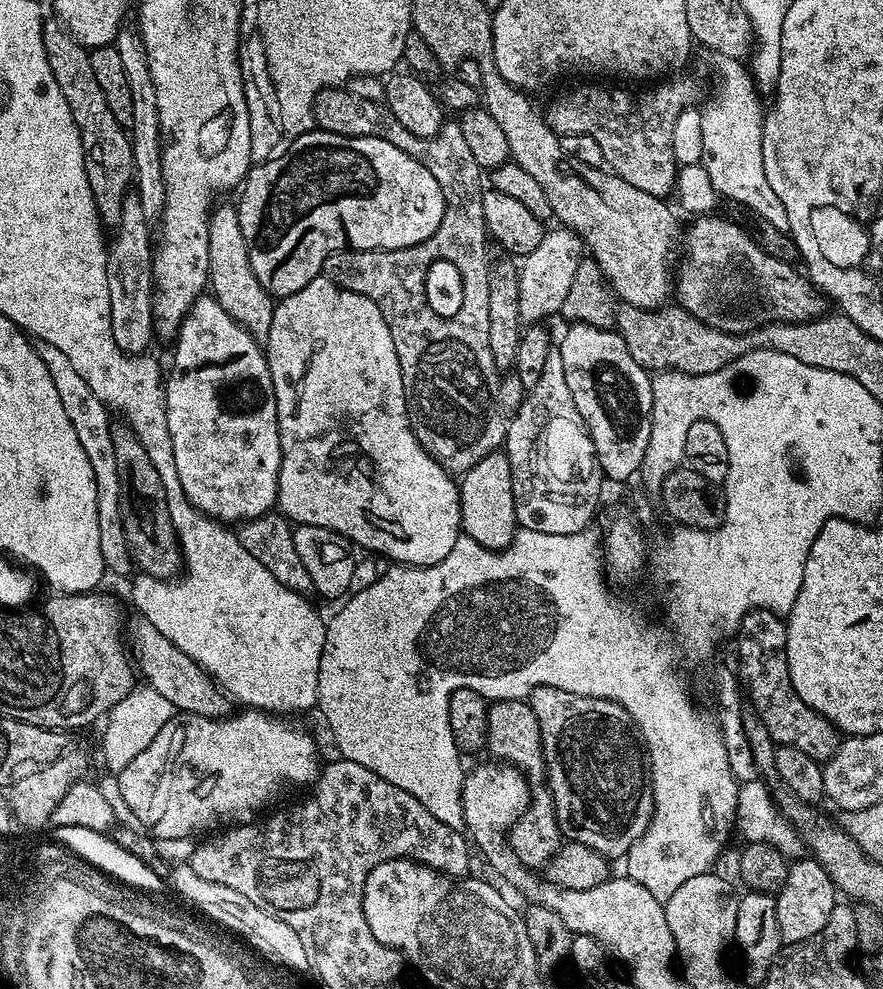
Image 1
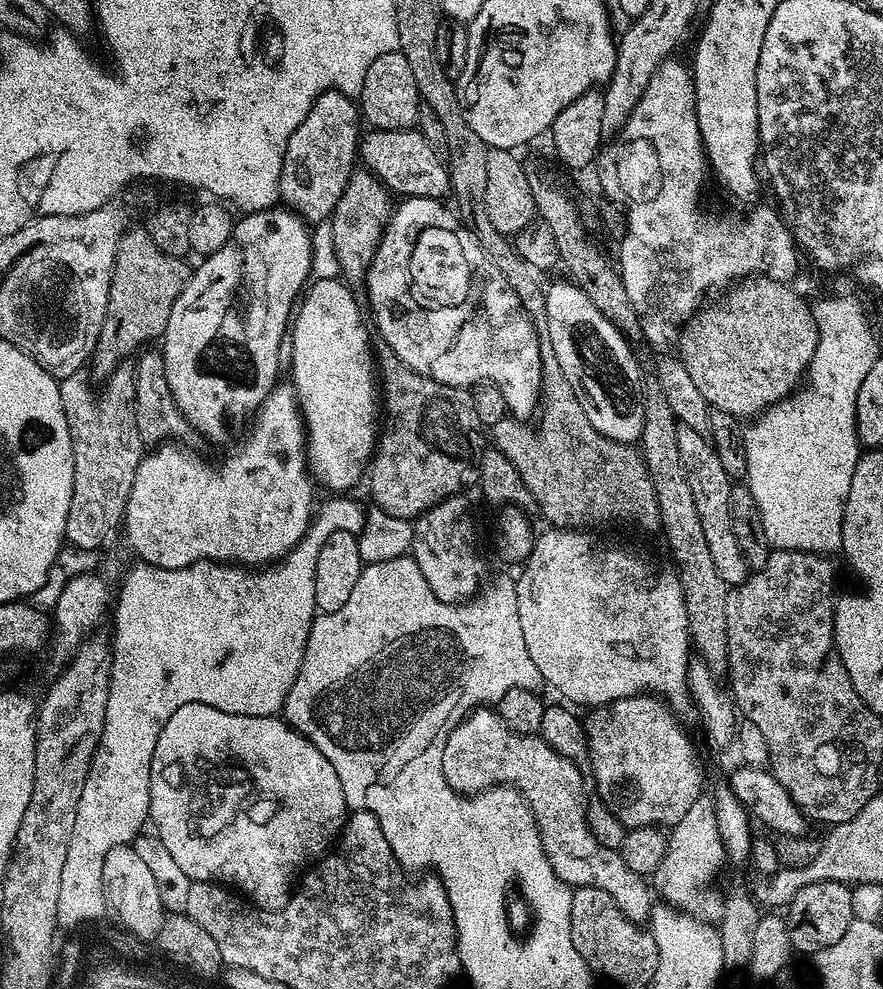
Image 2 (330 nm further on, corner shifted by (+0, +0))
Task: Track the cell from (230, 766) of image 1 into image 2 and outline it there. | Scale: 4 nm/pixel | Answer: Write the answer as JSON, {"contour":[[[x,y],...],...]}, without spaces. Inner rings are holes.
{"contour":[[[190,702],[186,706],[178,706],[178,710],[170,714],[166,726],[162,726],[162,734],[158,734],[158,746],[154,746],[154,758],[150,766],[148,815],[151,827],[156,827],[155,839],[166,846],[170,857],[174,858],[179,869],[188,875],[191,881],[237,884],[232,886],[239,889],[255,907],[265,912],[276,912],[292,899],[298,874],[303,873],[309,865],[321,859],[333,847],[334,841],[344,830],[344,821],[348,819],[350,809],[342,794],[342,782],[338,782],[338,773],[334,766],[330,766],[326,754],[322,754],[322,750],[318,750],[302,733],[295,732],[283,719],[276,716],[226,714],[226,710],[214,710],[214,706]]]}

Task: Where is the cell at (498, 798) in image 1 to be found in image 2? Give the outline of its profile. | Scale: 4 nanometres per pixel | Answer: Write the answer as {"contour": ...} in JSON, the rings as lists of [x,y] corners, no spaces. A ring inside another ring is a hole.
{"contour":[[[477,707],[446,738],[442,771],[448,785],[461,794],[492,790],[496,783],[515,786],[530,806],[544,853],[558,879],[573,886],[593,884],[606,890],[626,918],[644,922],[651,917],[654,892],[649,881],[634,874],[634,870],[622,862],[617,849],[602,846],[588,830],[589,813],[584,812],[581,769],[559,756],[539,735],[523,736],[511,732],[491,707]]]}

